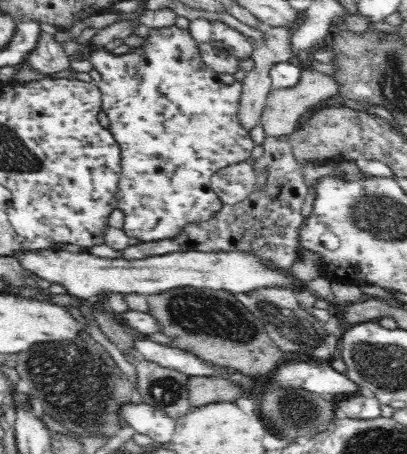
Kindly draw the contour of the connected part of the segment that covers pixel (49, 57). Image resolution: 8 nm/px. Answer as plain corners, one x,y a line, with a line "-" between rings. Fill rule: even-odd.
44,31
38,35
36,46
32,48
25,62
40,74
56,74
60,70
70,70
70,58
61,44

